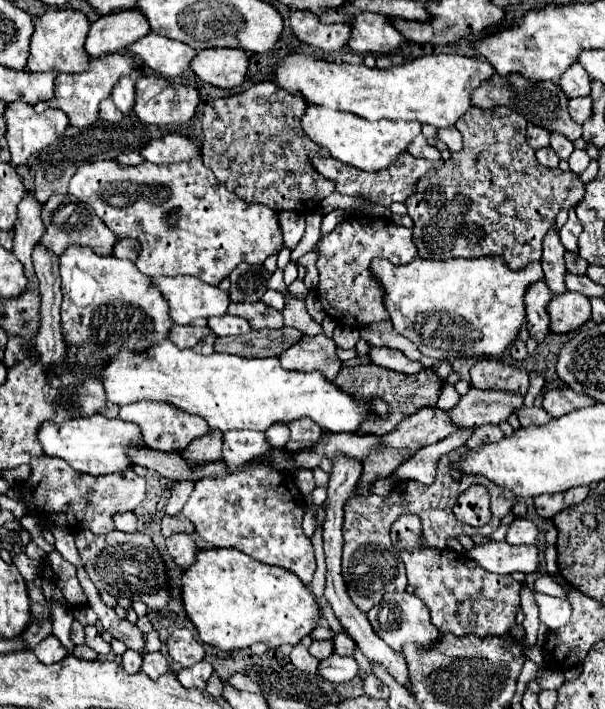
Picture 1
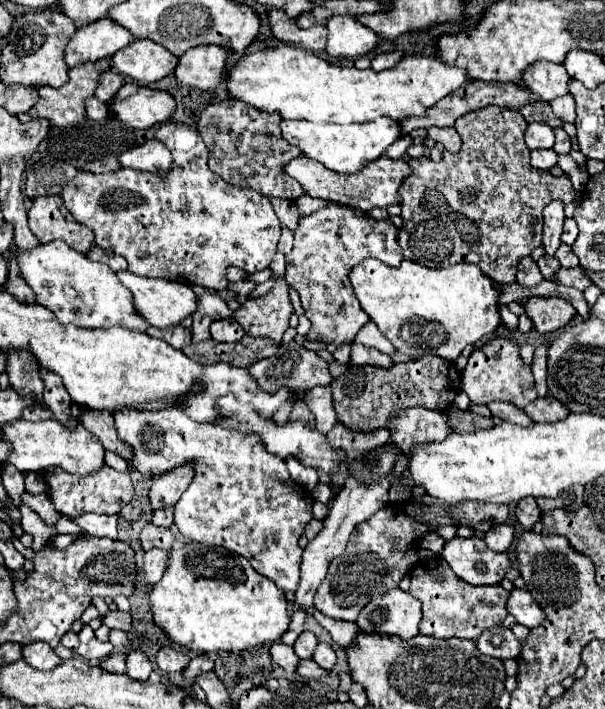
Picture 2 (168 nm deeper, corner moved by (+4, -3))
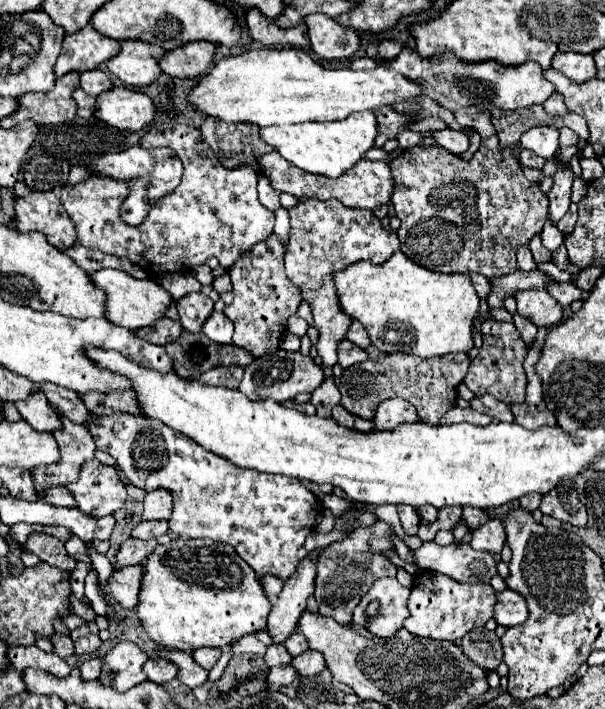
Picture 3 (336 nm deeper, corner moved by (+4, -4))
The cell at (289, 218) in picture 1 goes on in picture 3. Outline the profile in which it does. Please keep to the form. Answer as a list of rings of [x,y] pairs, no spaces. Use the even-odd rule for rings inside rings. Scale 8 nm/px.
[[[260,178],[258,180],[258,196],[260,196],[260,202],[268,210],[272,210],[272,212],[276,212],[276,210],[282,208],[282,204],[280,204],[280,192],[276,188],[272,188],[272,184],[270,184],[268,178]]]

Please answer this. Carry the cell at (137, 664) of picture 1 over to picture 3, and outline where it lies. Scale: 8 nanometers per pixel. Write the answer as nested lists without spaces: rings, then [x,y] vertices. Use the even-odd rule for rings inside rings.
[[[90,658],[90,660],[86,660],[82,666],[80,666],[80,674],[82,674],[82,678],[86,678],[86,680],[96,680],[98,676],[100,676],[100,672],[102,672],[102,658]]]

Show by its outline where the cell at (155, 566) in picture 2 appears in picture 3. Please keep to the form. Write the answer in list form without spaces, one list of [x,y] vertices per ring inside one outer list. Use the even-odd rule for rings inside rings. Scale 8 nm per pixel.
[[[136,564],[136,566],[126,566],[116,570],[110,578],[108,578],[108,586],[102,588],[108,596],[114,596],[114,600],[122,606],[122,608],[136,608],[138,604],[138,594],[140,594],[140,586],[142,586],[142,578],[144,578],[144,566]]]

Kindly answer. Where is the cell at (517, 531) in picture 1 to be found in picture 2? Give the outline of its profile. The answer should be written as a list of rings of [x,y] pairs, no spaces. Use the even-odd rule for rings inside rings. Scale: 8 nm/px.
[[[502,523],[502,525],[492,527],[490,531],[486,531],[486,533],[484,533],[484,541],[486,541],[486,545],[488,545],[492,551],[496,551],[496,553],[506,553],[508,547],[512,545],[512,541],[514,541],[514,529],[512,529],[512,525]]]

